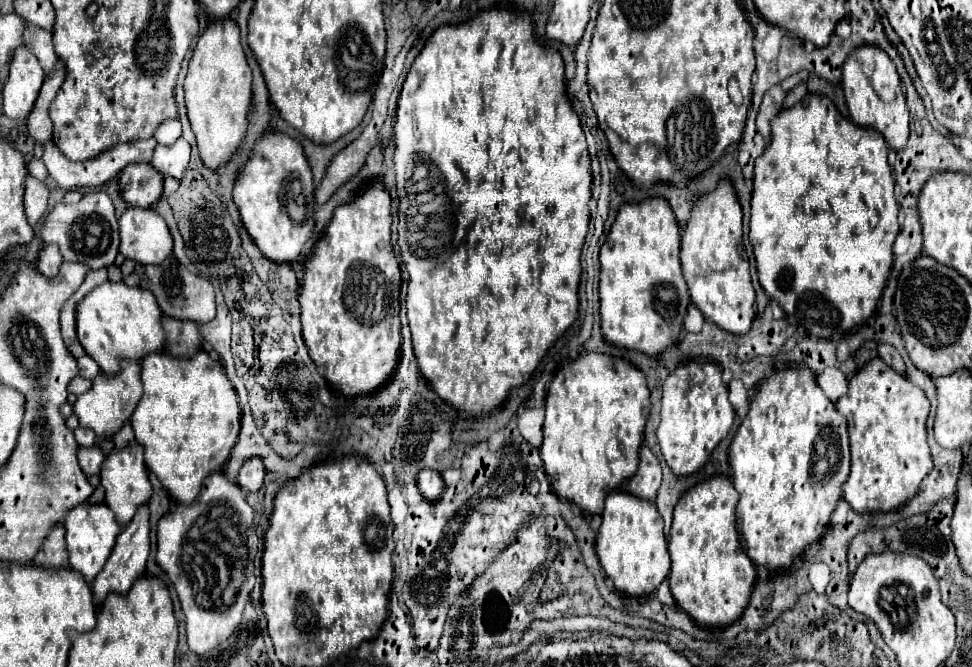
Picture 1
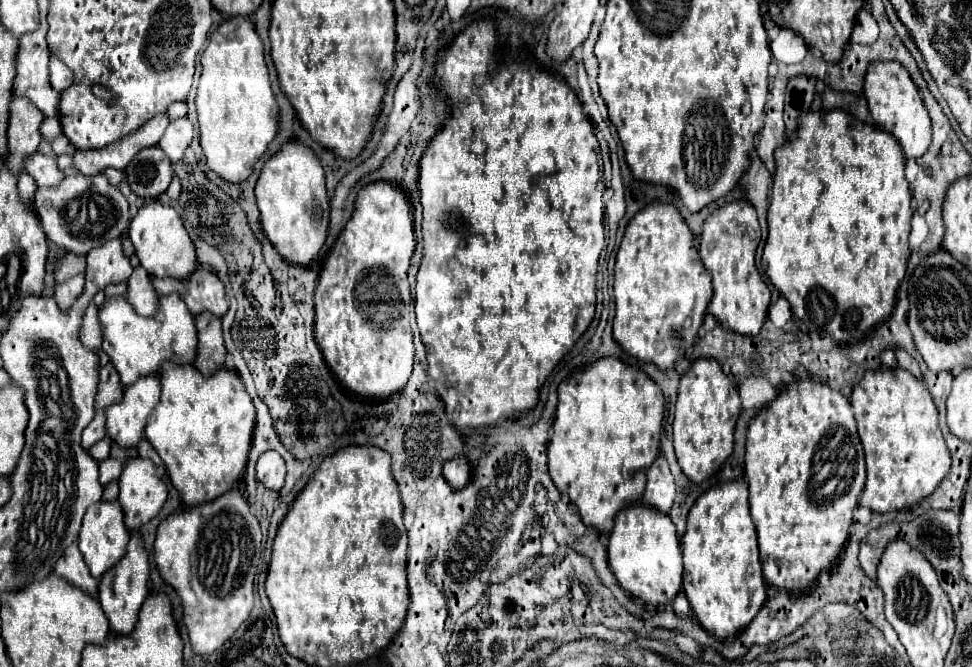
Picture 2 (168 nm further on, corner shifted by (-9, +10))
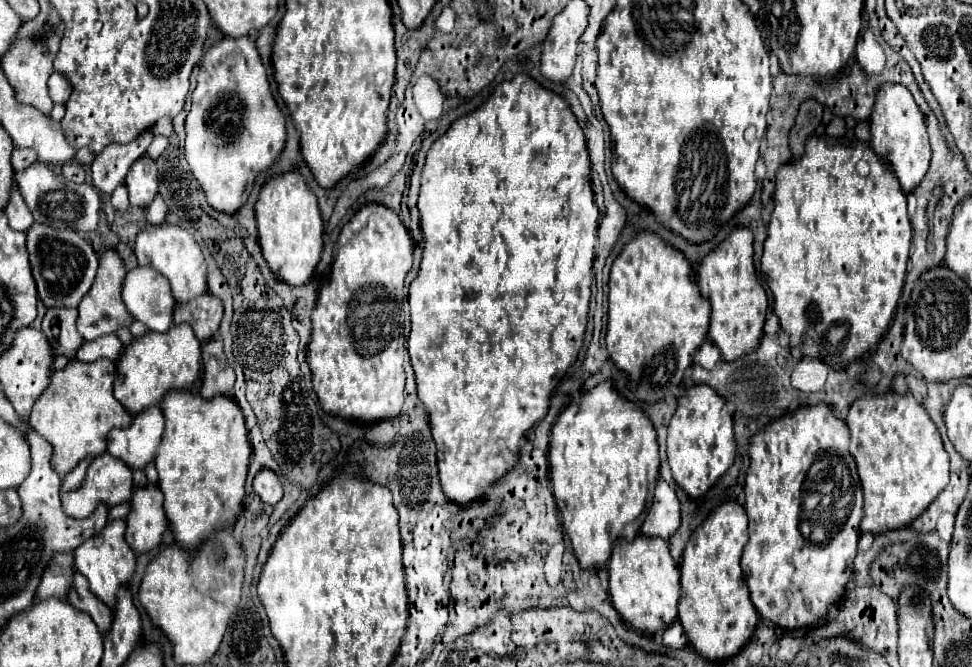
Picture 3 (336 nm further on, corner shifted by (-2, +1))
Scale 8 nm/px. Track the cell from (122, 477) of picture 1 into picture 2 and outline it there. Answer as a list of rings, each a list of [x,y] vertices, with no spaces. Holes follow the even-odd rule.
[[[131,458],[125,462],[119,488],[119,502],[129,530],[137,530],[153,520],[167,500],[167,486],[157,476],[155,464],[145,458]]]

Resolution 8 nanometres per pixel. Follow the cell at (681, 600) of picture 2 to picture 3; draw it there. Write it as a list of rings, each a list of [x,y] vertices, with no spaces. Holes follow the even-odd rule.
[[[674,621],[670,627],[664,629],[664,633],[662,633],[662,643],[664,643],[666,647],[672,647],[672,649],[684,647],[684,645],[688,643],[686,633],[684,633],[684,629],[682,629],[682,625],[680,625],[678,621]]]

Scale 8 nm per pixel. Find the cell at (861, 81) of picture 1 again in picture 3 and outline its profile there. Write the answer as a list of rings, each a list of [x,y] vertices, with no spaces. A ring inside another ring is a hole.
[[[886,83],[876,89],[874,107],[870,115],[870,133],[872,133],[870,147],[874,149],[874,153],[890,161],[894,175],[898,177],[906,193],[914,191],[914,187],[922,181],[922,177],[928,171],[930,143],[928,143],[924,115],[918,109],[910,91],[906,91],[906,87],[896,83]]]

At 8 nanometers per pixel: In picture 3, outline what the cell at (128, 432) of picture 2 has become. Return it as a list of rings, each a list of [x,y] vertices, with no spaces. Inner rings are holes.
[[[158,405],[148,407],[132,417],[130,427],[114,427],[108,433],[108,453],[122,459],[132,469],[144,469],[156,455],[158,439],[164,431],[164,415]]]

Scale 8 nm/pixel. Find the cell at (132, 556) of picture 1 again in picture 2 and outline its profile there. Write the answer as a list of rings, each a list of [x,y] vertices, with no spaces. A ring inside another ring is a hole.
[[[133,532],[127,556],[121,558],[121,562],[117,562],[117,566],[113,566],[113,570],[109,570],[99,582],[99,602],[101,602],[103,610],[105,610],[105,616],[111,622],[111,632],[113,634],[131,634],[131,630],[133,630],[133,626],[137,622],[141,604],[145,602],[145,598],[149,594],[147,578],[149,578],[147,550],[143,548],[141,538]]]

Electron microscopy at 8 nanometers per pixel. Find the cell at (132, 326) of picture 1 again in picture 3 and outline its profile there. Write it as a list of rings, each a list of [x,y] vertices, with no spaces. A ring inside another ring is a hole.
[[[188,323],[172,325],[166,333],[148,331],[142,337],[134,337],[126,345],[116,361],[114,397],[132,413],[138,413],[150,405],[158,405],[170,389],[196,389],[200,387],[200,341],[196,339]]]

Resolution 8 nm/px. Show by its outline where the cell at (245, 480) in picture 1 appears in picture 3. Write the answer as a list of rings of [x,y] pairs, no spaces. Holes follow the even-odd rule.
[[[270,469],[258,471],[258,475],[254,477],[254,491],[268,505],[276,505],[282,499],[282,483],[278,475]]]

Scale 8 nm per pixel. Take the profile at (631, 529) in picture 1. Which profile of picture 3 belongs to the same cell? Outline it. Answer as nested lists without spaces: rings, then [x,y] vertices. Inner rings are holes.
[[[638,533],[630,541],[622,537],[614,543],[606,569],[610,575],[610,599],[624,623],[646,633],[656,633],[676,621],[680,571],[670,555],[666,541],[644,533]]]

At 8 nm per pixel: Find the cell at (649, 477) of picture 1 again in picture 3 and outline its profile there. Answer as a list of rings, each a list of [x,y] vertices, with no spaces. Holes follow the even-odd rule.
[[[660,477],[654,489],[654,499],[642,525],[642,533],[668,539],[680,527],[680,503],[674,489]]]

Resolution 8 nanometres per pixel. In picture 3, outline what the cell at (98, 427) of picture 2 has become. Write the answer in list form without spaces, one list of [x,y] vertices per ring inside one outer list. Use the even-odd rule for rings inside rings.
[[[98,359],[92,363],[70,361],[64,369],[54,371],[50,389],[34,405],[32,427],[52,443],[54,447],[54,467],[62,475],[70,473],[80,459],[86,455],[100,455],[106,451],[106,433],[112,427],[126,427],[132,415],[114,399],[114,361]]]

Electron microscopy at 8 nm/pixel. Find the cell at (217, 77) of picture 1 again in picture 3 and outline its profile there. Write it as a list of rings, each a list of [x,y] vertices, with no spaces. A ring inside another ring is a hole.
[[[222,37],[214,43],[202,57],[198,71],[198,85],[192,93],[192,109],[186,117],[186,161],[194,179],[202,185],[208,203],[216,211],[236,213],[246,201],[246,187],[254,177],[268,169],[274,159],[280,155],[286,143],[286,125],[284,115],[278,109],[270,85],[266,81],[266,71],[260,61],[260,55],[250,37]]]

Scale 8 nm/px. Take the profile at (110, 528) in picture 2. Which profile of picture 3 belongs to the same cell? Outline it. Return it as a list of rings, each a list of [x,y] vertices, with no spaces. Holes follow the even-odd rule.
[[[124,519],[108,521],[106,527],[98,535],[86,539],[86,543],[82,543],[82,547],[78,547],[78,551],[74,551],[74,567],[88,579],[92,593],[102,603],[106,603],[108,607],[114,607],[116,589],[130,581],[130,577],[134,573],[134,567],[136,567],[134,551],[130,551],[130,547],[126,547],[124,531],[126,531],[126,521]]]

